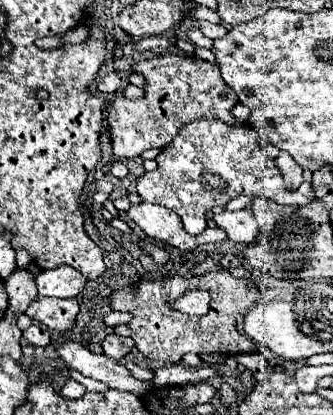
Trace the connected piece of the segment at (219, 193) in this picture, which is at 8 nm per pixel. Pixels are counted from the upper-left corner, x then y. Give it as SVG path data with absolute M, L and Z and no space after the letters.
M215 120L191 122L177 138L157 156L159 168L147 172L137 182L137 192L145 202L155 202L171 208L181 216L189 234L201 234L207 224L207 212L215 206L225 206L235 196L263 196L279 204L309 204L315 194L313 186L303 182L297 190L287 190L275 160L265 156L257 142L253 126L227 126Z

